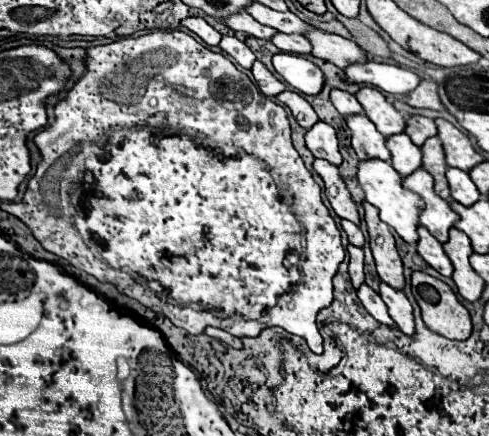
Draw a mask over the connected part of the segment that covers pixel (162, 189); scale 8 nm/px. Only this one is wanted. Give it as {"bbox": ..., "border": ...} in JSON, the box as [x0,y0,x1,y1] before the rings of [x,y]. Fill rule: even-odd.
{"bbox":[23,30,345,354],"border":[[[153,30],[153,32],[147,32],[147,34],[143,34],[143,36],[139,36],[139,38],[121,38],[121,40],[117,40],[117,42],[111,42],[111,44],[103,44],[103,46],[95,46],[95,48],[89,48],[87,50],[87,56],[89,56],[89,60],[87,60],[87,74],[73,86],[73,90],[67,94],[67,98],[65,100],[61,100],[57,106],[55,106],[55,122],[49,126],[49,128],[43,128],[37,136],[35,136],[35,144],[39,146],[39,150],[41,150],[41,156],[43,156],[43,162],[37,166],[37,172],[35,172],[35,176],[29,180],[29,194],[25,192],[25,196],[29,196],[29,206],[25,208],[23,206],[23,222],[33,230],[33,234],[35,234],[35,238],[43,244],[43,248],[45,250],[49,250],[49,252],[53,252],[55,256],[59,256],[59,258],[63,258],[63,260],[67,260],[69,264],[73,264],[77,270],[83,270],[83,272],[87,272],[87,274],[91,274],[91,276],[95,276],[97,280],[101,280],[101,282],[111,282],[111,284],[115,284],[117,288],[119,288],[119,292],[123,292],[123,294],[127,294],[127,296],[131,296],[131,298],[135,298],[135,300],[139,300],[143,306],[147,306],[147,308],[151,308],[151,310],[155,310],[157,314],[163,314],[163,316],[167,316],[175,326],[179,326],[179,328],[183,328],[183,330],[187,330],[187,332],[191,332],[191,334],[201,334],[203,330],[205,330],[205,326],[217,326],[217,328],[223,328],[223,330],[227,330],[227,332],[231,332],[233,336],[239,336],[239,338],[243,338],[243,336],[257,336],[261,330],[263,330],[263,326],[281,326],[281,328],[285,328],[289,334],[295,334],[295,336],[301,336],[301,338],[305,338],[307,340],[307,346],[315,352],[315,354],[321,354],[323,352],[323,346],[321,346],[321,334],[319,334],[319,330],[317,330],[317,326],[315,326],[315,318],[317,318],[317,312],[321,310],[321,308],[325,308],[325,306],[329,306],[331,304],[331,300],[333,300],[333,282],[331,282],[331,278],[335,276],[335,272],[337,272],[337,266],[339,266],[339,262],[345,258],[345,250],[343,250],[343,246],[341,246],[341,234],[339,234],[339,228],[337,228],[337,224],[335,224],[335,220],[329,216],[329,210],[327,210],[327,206],[323,204],[323,200],[321,200],[321,188],[319,188],[319,184],[313,180],[313,176],[311,176],[311,172],[305,168],[305,164],[303,164],[303,160],[301,160],[301,156],[297,154],[297,150],[293,148],[293,142],[291,142],[291,128],[289,128],[289,120],[287,120],[287,114],[285,114],[285,110],[283,110],[283,106],[279,106],[277,102],[273,102],[271,98],[267,98],[267,96],[263,96],[261,92],[259,92],[259,88],[253,84],[253,80],[245,74],[245,72],[241,72],[227,56],[223,56],[221,52],[213,52],[211,48],[207,48],[207,46],[203,46],[201,42],[197,42],[191,34],[187,34],[187,32],[183,32],[183,30],[173,30],[173,32],[163,32],[163,30]],[[73,156],[75,156],[75,160],[81,160],[83,162],[83,166],[79,168],[79,172],[75,174],[75,178],[71,178],[71,172],[69,172],[69,168],[71,168],[71,164],[73,164]],[[255,158],[259,158],[261,162],[265,162],[267,166],[269,166],[269,174],[275,178],[275,180],[271,180],[271,176],[267,176],[267,168],[263,168],[263,164],[259,164],[259,160],[255,160]],[[303,228],[305,228],[305,236],[307,236],[307,250],[311,250],[311,254],[307,254],[305,256],[305,260],[303,260]],[[87,236],[87,238],[93,238],[93,248],[89,248],[85,242],[83,242],[83,238]],[[299,260],[303,260],[303,266],[301,266],[301,274],[305,276],[303,278],[303,282],[299,284]],[[291,284],[297,284],[295,286],[295,296],[287,302],[287,300],[279,300],[279,296],[283,296],[283,292],[291,292]],[[263,312],[267,312],[265,314],[265,324],[263,322],[259,322],[259,316],[263,316]]]}

